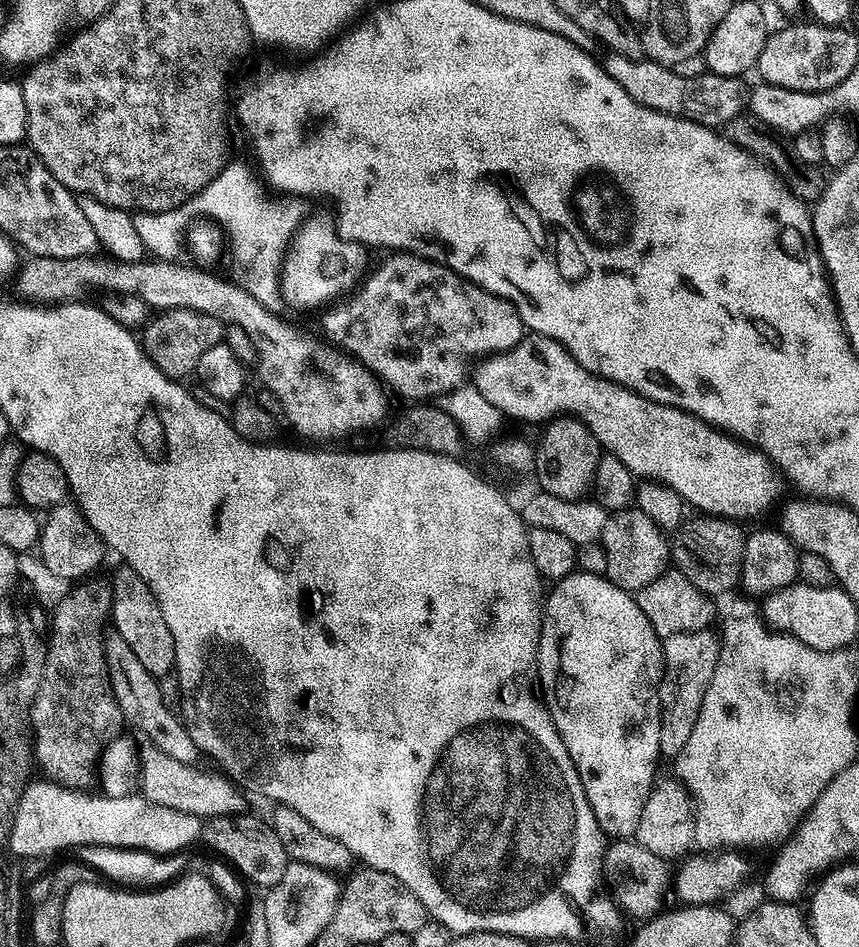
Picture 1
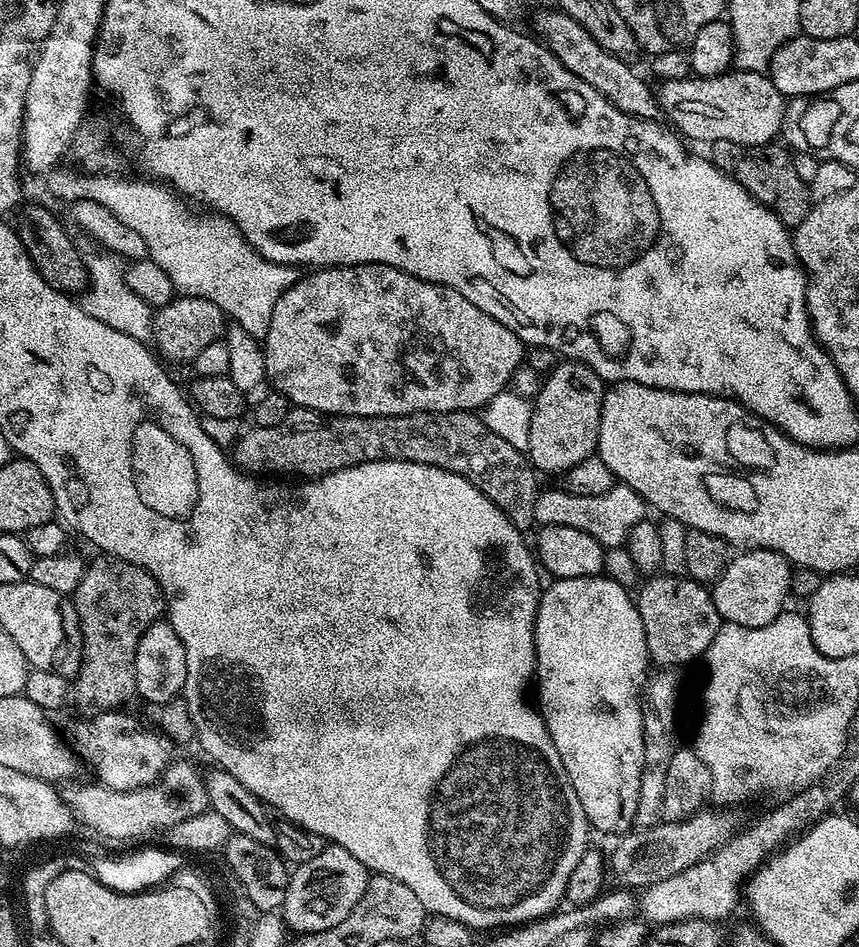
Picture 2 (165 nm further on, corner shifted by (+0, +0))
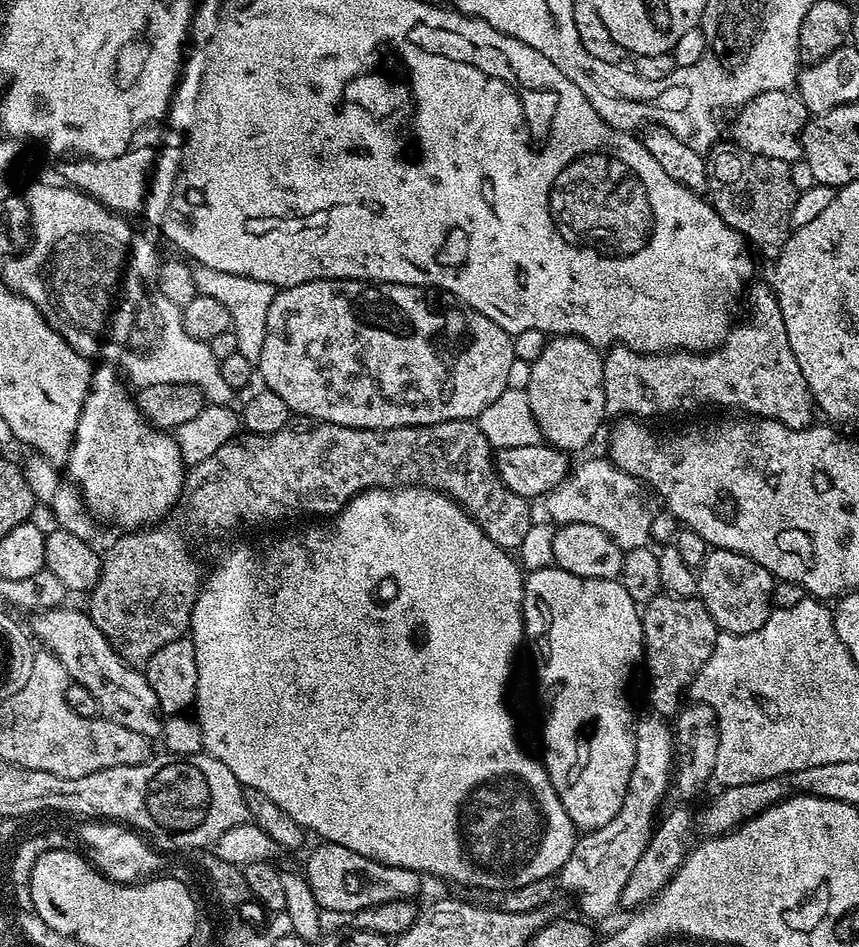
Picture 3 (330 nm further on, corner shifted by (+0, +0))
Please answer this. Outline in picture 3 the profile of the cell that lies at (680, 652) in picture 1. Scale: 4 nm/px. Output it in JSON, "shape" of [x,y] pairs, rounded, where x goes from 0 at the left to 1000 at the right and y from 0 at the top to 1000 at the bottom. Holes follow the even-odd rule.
{"shape":[[[753,755],[746,760],[744,757],[738,765],[738,813],[733,817],[729,843],[724,843],[724,853],[705,868],[705,872],[681,878],[672,886],[664,906],[659,906],[650,922],[653,936],[671,945],[681,963],[679,966],[689,974],[718,962],[722,944],[731,933],[733,923],[738,923],[747,898],[752,898],[759,885],[764,856],[780,832],[785,814],[785,771],[774,757]]]}

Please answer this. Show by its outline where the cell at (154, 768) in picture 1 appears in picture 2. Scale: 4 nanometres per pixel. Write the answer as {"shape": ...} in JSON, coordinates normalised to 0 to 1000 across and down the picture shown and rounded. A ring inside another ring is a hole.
{"shape":[[[132,750],[129,752],[112,752],[104,760],[93,760],[84,769],[81,786],[90,798],[99,808],[102,807],[112,814],[111,823],[122,828],[128,834],[161,834],[175,830],[186,822],[187,815],[196,810],[198,799],[193,791],[186,787],[187,778],[172,769],[163,769],[163,765],[154,756],[148,756],[148,751]]]}

